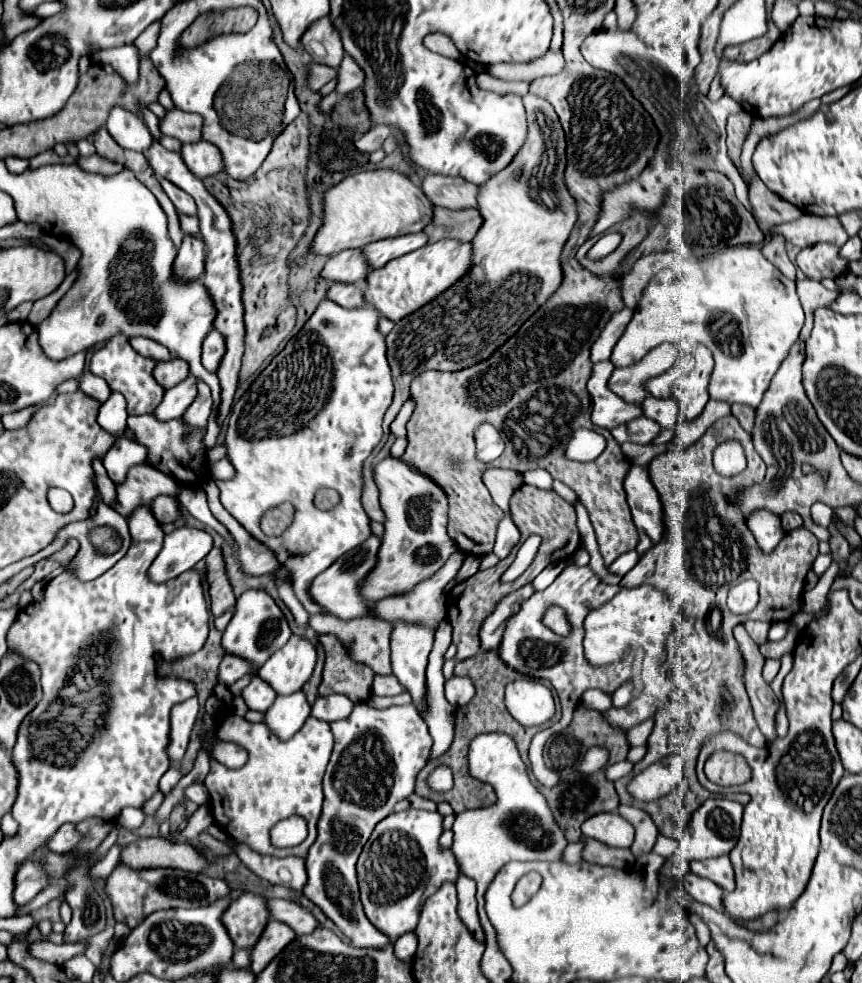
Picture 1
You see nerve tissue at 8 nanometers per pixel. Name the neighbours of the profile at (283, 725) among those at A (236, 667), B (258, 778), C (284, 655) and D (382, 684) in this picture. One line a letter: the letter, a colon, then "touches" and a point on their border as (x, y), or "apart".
A: apart
B: touches (281, 739)
C: touches (289, 693)
D: apart

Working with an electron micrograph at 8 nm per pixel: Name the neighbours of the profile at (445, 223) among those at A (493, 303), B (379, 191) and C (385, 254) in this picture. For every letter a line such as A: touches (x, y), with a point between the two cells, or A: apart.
A: touches (480, 224)
B: touches (430, 220)
C: touches (426, 236)

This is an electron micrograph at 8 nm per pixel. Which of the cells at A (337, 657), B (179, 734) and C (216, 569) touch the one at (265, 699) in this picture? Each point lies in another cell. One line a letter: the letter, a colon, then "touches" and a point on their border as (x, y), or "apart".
A: apart
B: apart
C: apart

